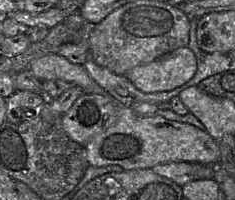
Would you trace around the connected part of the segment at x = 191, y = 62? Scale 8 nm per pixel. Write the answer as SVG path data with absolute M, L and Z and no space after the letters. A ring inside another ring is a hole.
M178 48L126 73L127 79L144 93L171 91L184 85L196 73L197 60L188 48Z

